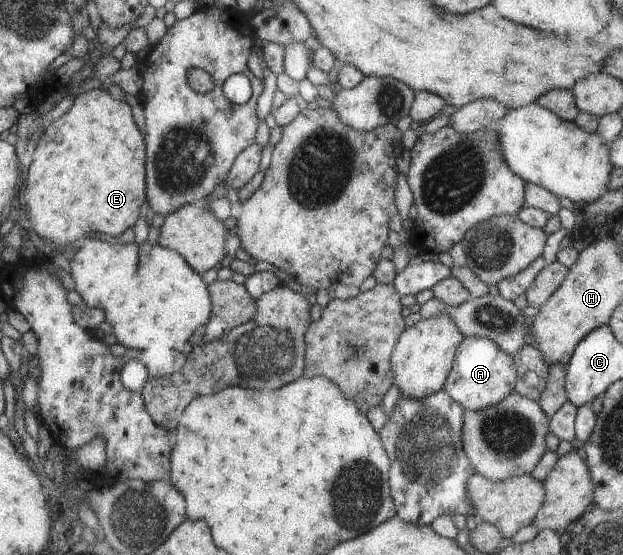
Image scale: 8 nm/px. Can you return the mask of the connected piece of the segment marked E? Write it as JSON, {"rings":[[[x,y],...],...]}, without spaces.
{"rings":[[[101,88],[77,94],[63,115],[46,123],[31,153],[24,180],[28,223],[38,237],[55,245],[67,245],[91,231],[118,237],[137,221],[139,207],[145,201],[143,137],[139,130],[135,129],[129,105]]]}

